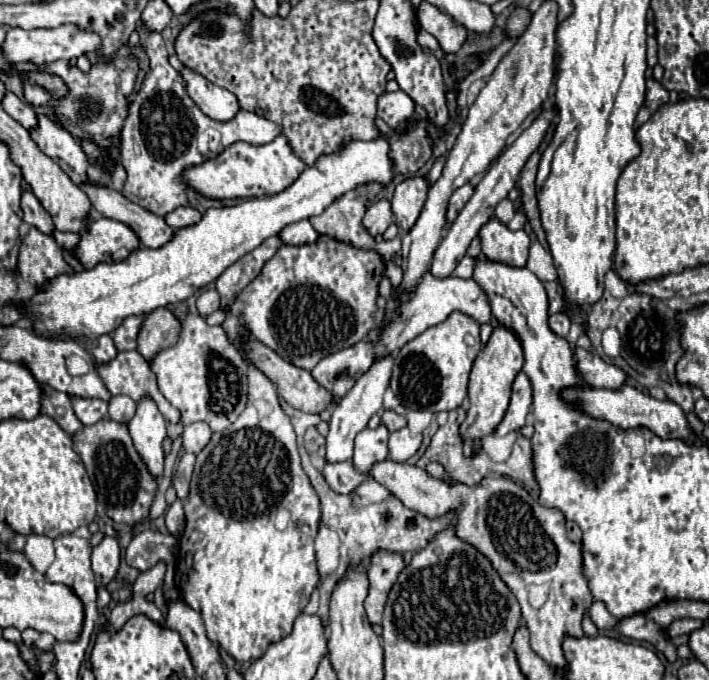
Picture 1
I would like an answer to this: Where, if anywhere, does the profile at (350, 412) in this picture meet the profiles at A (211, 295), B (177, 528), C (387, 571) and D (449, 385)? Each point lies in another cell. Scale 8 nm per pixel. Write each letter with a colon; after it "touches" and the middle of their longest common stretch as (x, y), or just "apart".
A: apart
B: apart
C: apart
D: touches (391, 370)

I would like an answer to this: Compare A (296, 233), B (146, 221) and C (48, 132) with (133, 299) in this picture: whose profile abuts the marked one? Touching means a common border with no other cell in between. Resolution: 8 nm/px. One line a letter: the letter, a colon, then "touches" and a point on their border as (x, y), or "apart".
A: touches (292, 222)
B: touches (160, 246)
C: apart

